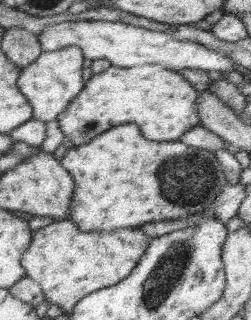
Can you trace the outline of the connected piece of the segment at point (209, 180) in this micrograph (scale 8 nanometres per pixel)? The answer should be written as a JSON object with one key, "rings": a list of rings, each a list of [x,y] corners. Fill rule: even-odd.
{"rings":[[[132,123],[114,126],[114,128],[110,128],[110,130],[106,130],[106,132],[98,134],[98,136],[94,136],[88,144],[84,144],[84,146],[78,145],[73,149],[68,149],[60,161],[60,164],[73,176],[75,182],[73,195],[71,196],[69,220],[74,222],[80,230],[90,232],[114,231],[120,230],[120,228],[139,229],[148,223],[171,219],[184,219],[188,214],[207,212],[209,209],[212,209],[212,203],[216,196],[222,192],[224,186],[229,184],[227,180],[230,174],[230,172],[218,162],[217,156],[212,150],[188,146],[187,144],[182,144],[179,140],[162,142],[148,140],[148,138],[144,138],[144,136],[140,134],[138,125],[133,125]]]}

